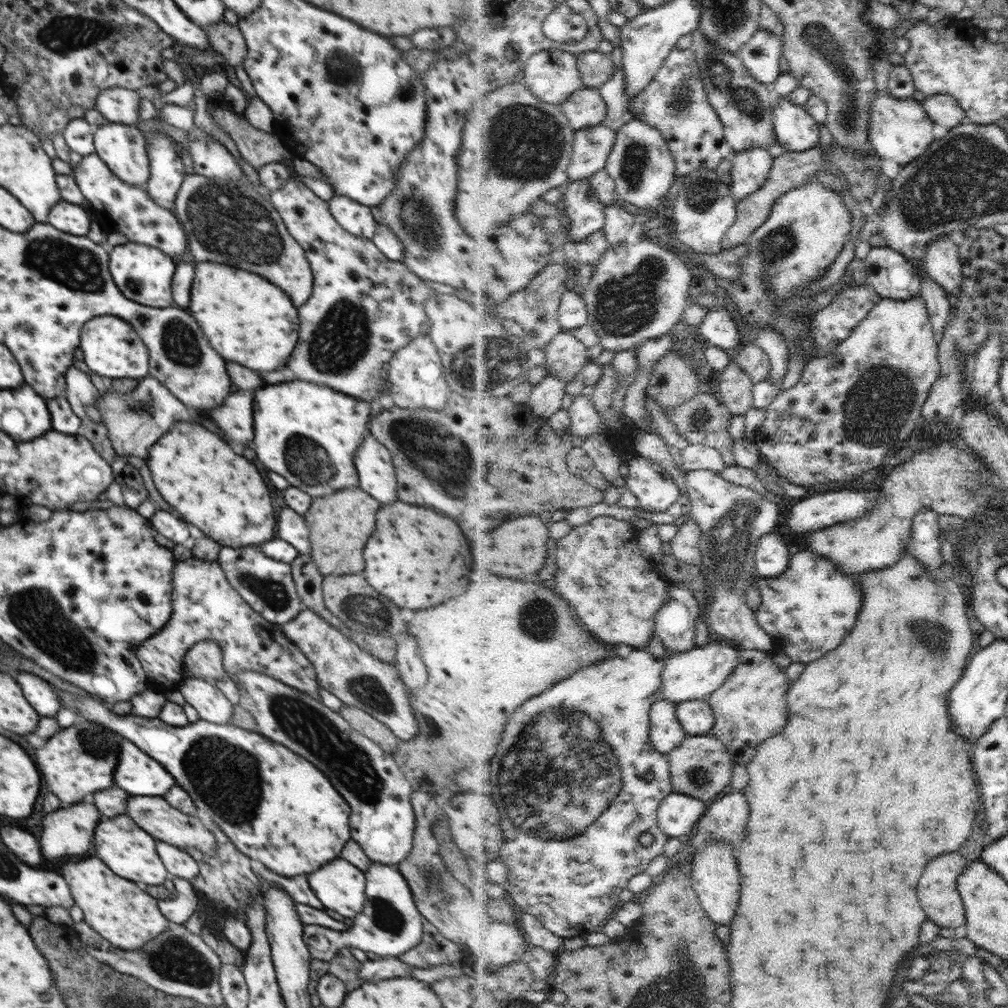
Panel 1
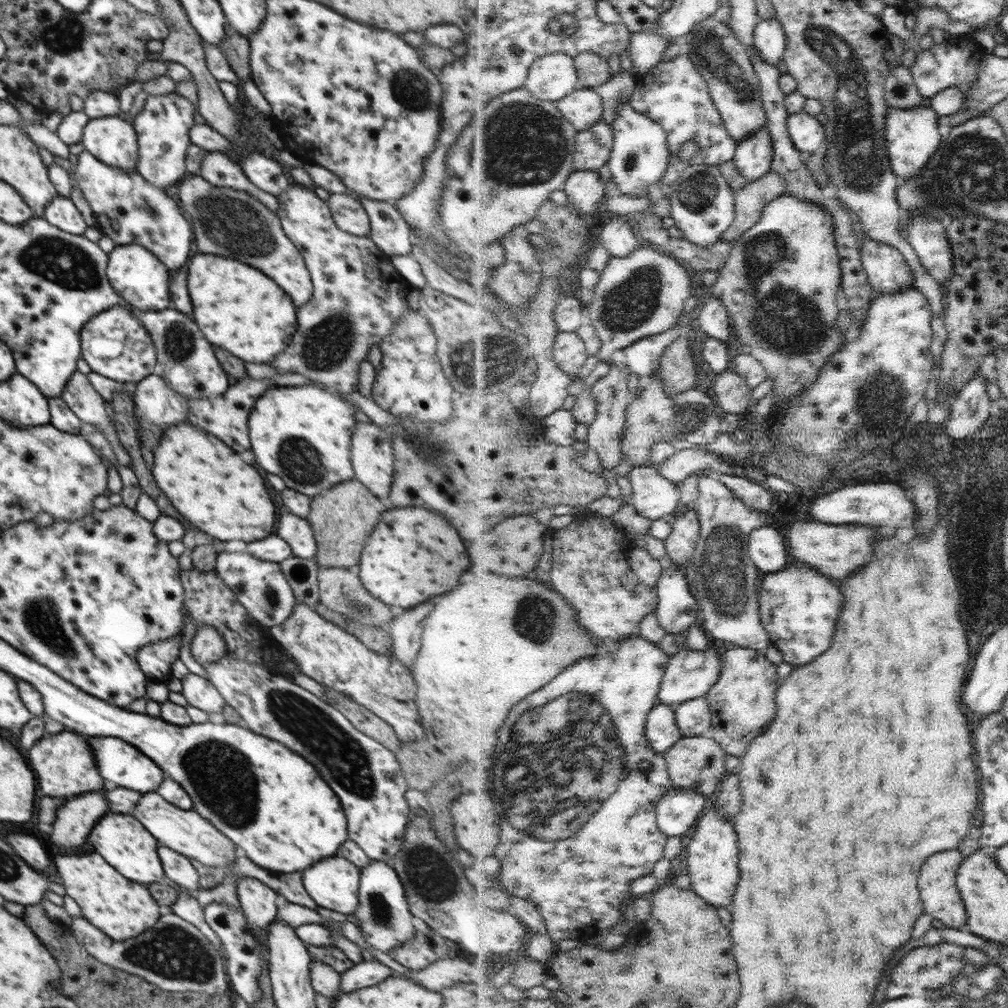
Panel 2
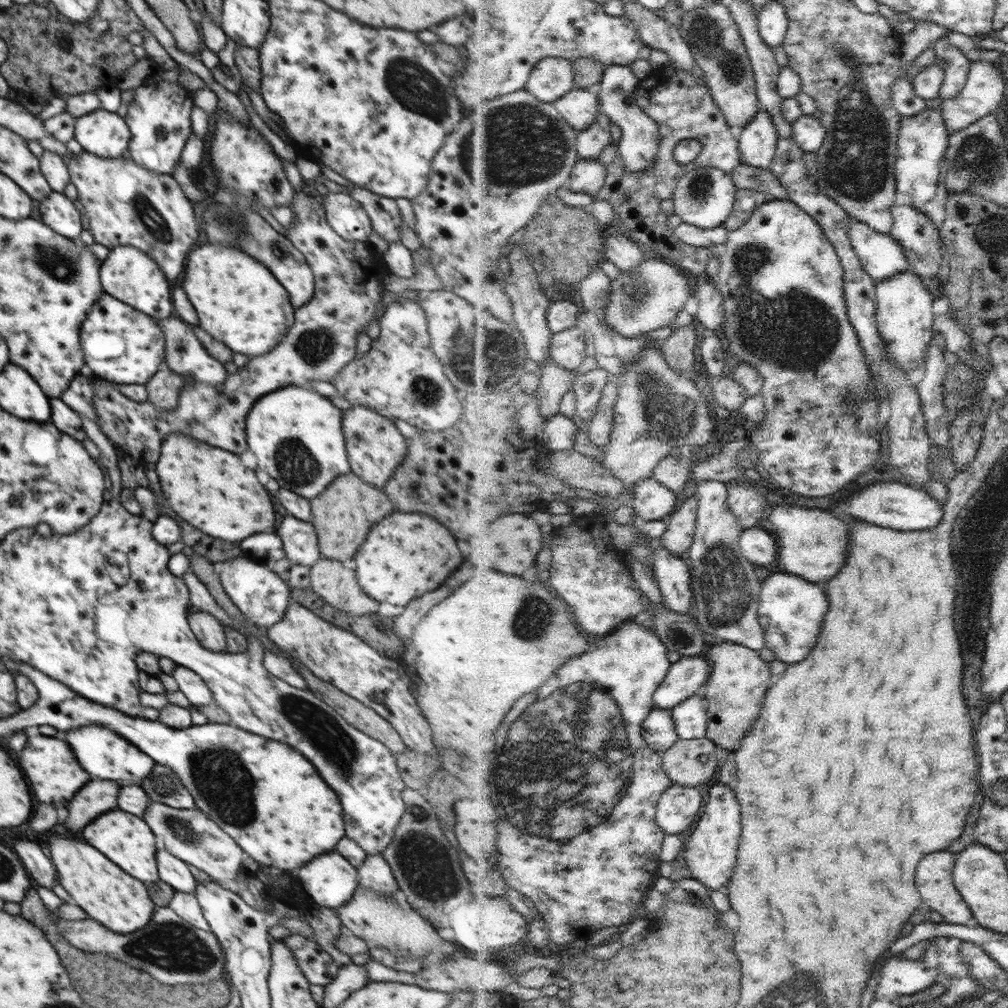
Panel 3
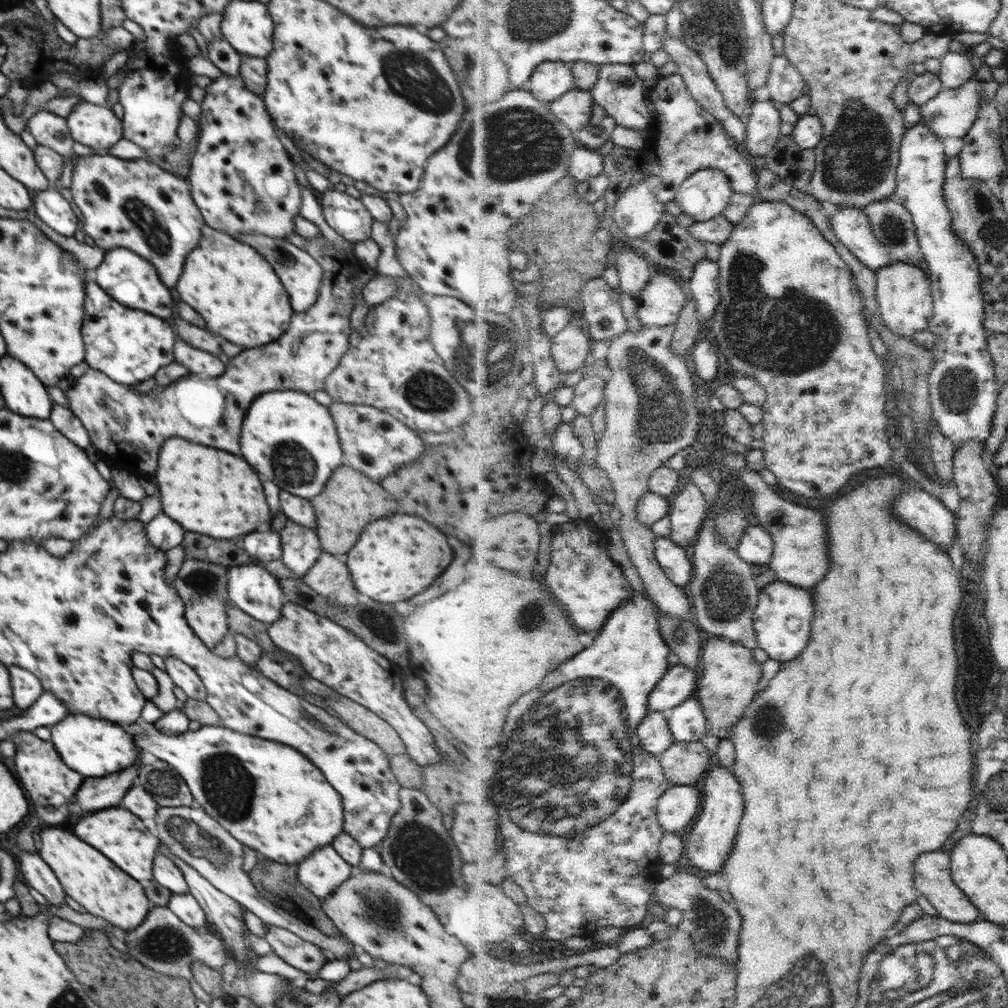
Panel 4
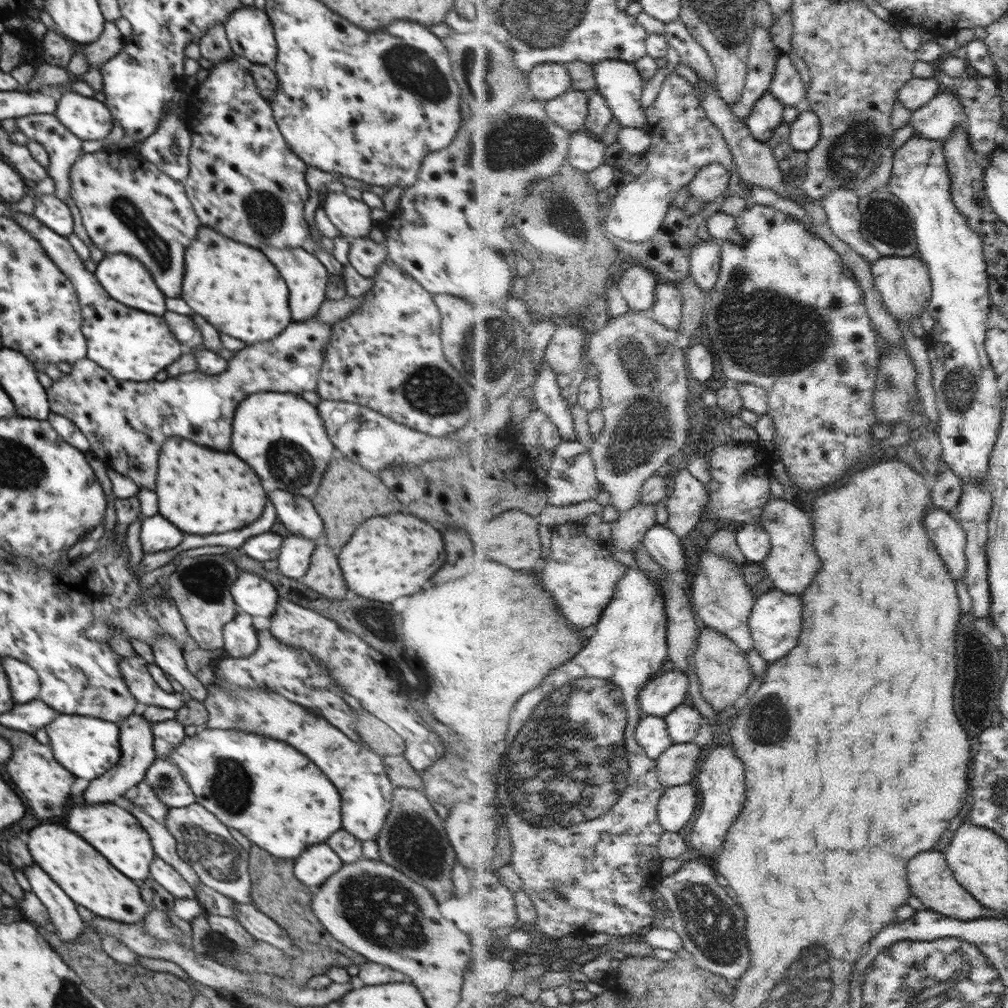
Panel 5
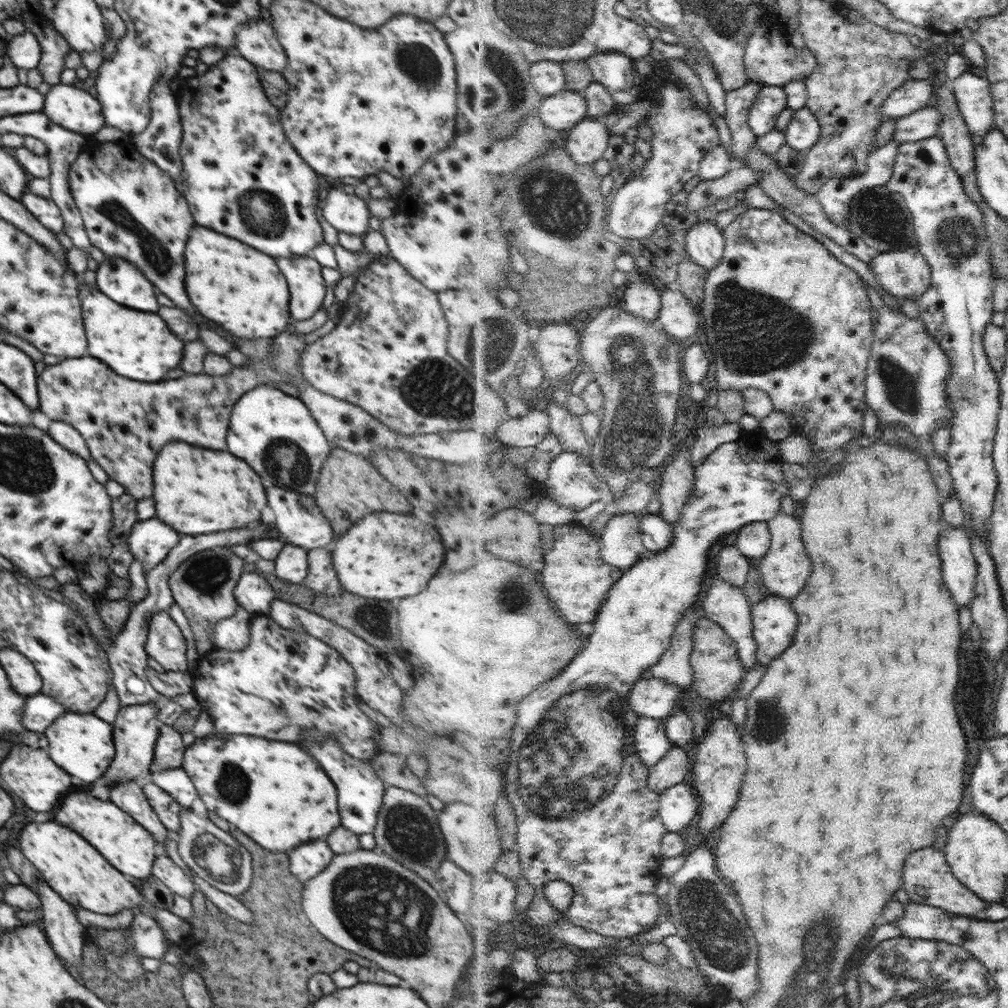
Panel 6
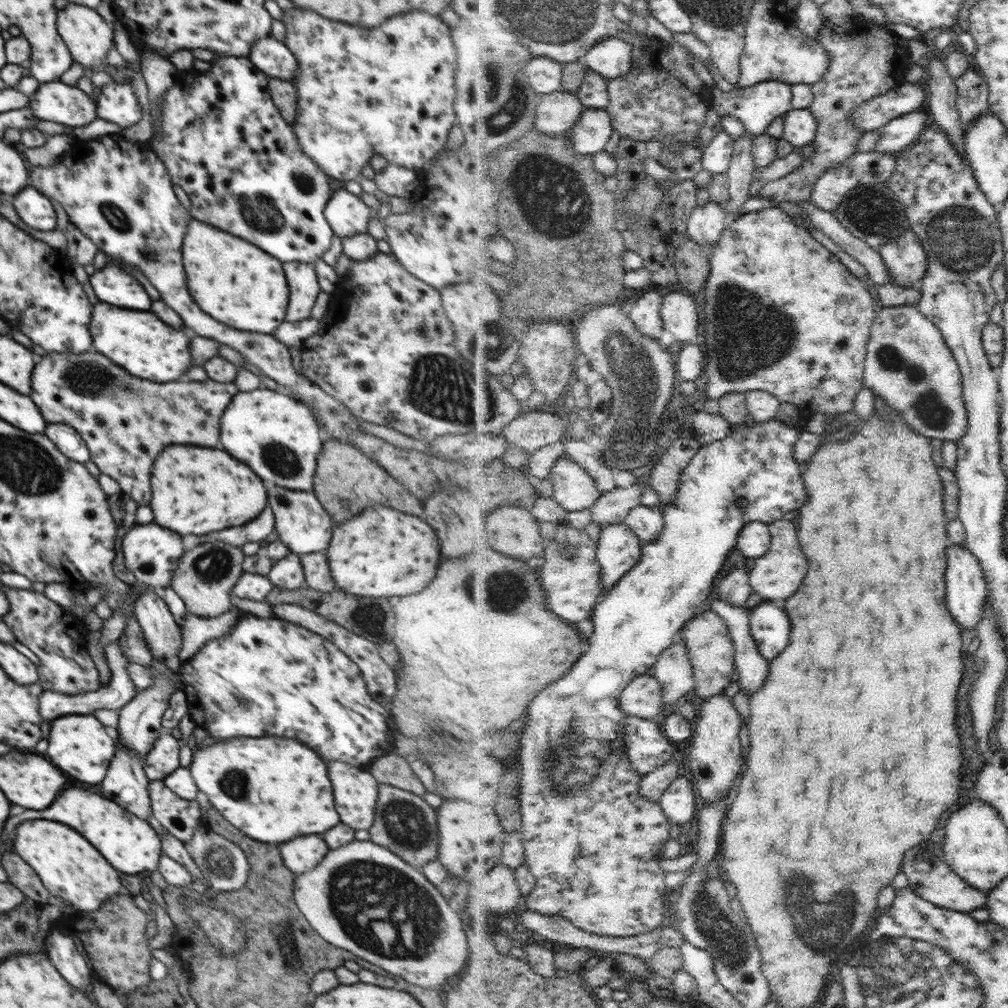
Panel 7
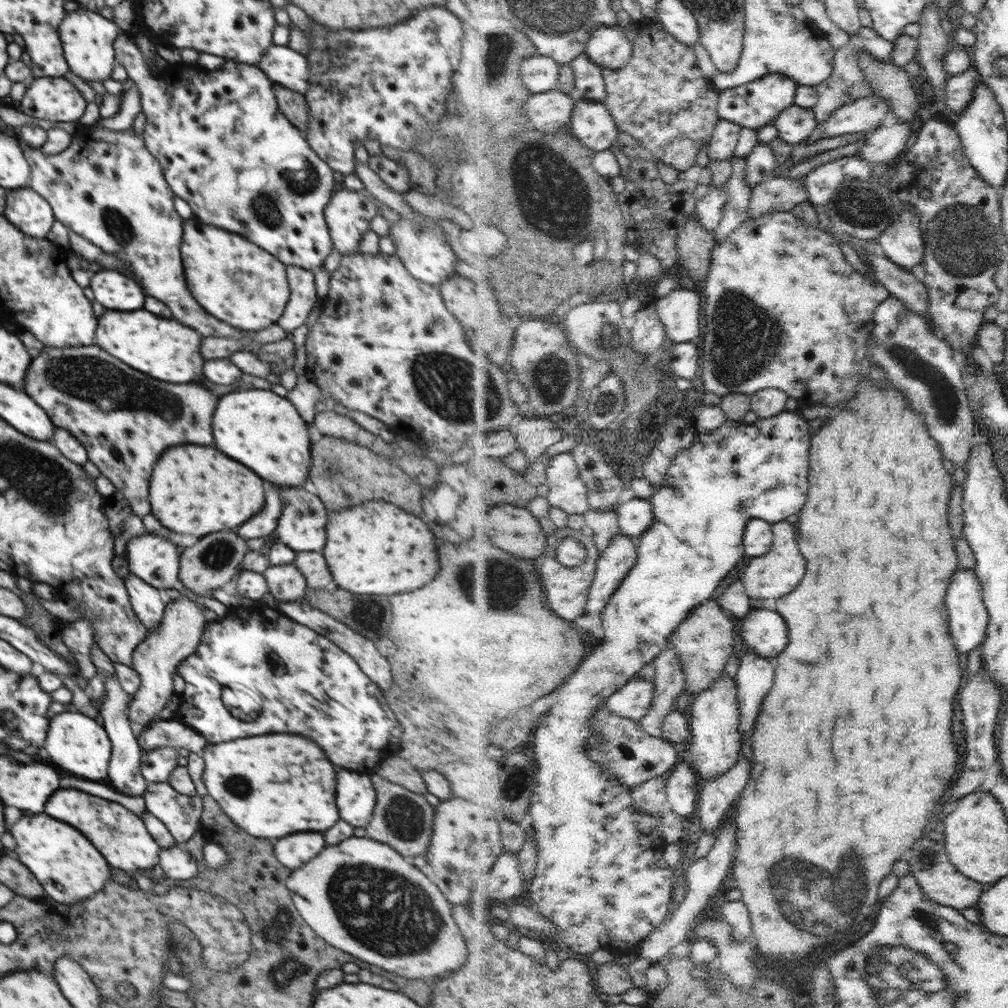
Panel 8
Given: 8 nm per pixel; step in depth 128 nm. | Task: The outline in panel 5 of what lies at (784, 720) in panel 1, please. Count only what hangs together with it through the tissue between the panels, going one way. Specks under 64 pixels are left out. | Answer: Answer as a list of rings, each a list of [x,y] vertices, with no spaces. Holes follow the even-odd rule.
[[[704,625],[702,630],[693,661],[699,672],[703,696],[718,711],[732,708],[732,706],[740,708],[744,704],[742,700],[748,688],[754,684],[755,679],[752,664],[748,660],[748,652],[743,652],[742,648],[725,633]]]

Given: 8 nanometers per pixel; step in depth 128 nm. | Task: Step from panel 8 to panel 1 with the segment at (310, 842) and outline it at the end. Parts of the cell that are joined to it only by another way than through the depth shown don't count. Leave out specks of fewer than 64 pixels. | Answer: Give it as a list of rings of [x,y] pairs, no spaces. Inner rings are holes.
[[[340,858],[332,860],[320,870],[308,874],[308,882],[326,909],[350,919],[363,911],[366,877],[351,862]]]

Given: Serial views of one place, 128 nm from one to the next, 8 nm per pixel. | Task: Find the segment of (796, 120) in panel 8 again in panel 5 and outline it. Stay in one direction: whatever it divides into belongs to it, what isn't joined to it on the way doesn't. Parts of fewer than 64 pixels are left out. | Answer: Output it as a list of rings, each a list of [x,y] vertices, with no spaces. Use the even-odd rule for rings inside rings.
[[[812,111],[801,112],[800,118],[793,125],[792,144],[797,150],[814,151],[822,139],[821,116]]]

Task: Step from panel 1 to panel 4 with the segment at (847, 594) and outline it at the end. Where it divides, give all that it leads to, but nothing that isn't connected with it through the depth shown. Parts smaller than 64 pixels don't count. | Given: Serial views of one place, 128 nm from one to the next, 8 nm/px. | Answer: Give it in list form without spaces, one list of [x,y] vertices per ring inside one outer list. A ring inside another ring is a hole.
[[[780,580],[770,583],[763,588],[762,602],[758,605],[754,616],[760,648],[766,651],[770,658],[781,662],[800,658],[810,644],[814,616],[816,616],[816,602],[810,590]]]

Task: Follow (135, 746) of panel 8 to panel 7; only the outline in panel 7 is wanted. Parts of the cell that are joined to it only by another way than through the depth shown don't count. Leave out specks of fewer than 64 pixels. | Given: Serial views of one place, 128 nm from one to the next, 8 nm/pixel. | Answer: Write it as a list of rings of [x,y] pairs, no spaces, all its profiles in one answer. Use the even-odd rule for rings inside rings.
[[[116,739],[116,758],[102,781],[102,796],[114,800],[142,820],[153,814],[149,797],[149,778],[143,769],[143,758],[128,751]]]

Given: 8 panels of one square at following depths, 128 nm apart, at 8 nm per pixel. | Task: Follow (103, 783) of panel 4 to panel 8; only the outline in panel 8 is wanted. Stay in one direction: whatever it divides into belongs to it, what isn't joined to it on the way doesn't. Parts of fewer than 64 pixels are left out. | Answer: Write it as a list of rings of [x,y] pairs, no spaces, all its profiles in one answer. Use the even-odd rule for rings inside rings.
[[[186,596],[178,601],[172,600],[166,605],[164,617],[156,631],[147,632],[146,639],[134,650],[133,667],[140,676],[141,686],[134,694],[127,708],[127,717],[140,726],[148,726],[157,720],[159,712],[168,704],[174,691],[174,676],[177,666],[188,656],[198,651],[202,644],[204,630],[208,621],[204,617],[203,607],[192,602]]]

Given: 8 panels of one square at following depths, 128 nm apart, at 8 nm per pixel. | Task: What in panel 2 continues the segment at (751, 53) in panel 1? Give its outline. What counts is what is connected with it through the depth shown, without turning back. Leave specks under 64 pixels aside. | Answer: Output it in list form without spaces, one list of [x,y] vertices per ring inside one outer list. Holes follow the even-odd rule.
[[[779,18],[761,19],[754,40],[761,57],[767,62],[777,65],[785,60],[788,39],[785,26]]]

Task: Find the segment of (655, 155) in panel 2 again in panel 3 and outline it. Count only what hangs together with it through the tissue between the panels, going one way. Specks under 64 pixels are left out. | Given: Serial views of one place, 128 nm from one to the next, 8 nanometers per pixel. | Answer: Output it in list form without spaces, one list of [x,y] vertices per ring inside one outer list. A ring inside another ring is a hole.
[[[610,65],[607,67],[603,82],[597,91],[601,98],[602,111],[611,116],[614,123],[622,127],[624,138],[620,141],[619,154],[622,155],[629,173],[652,173],[658,164],[662,131],[660,123],[650,116],[637,101],[641,79],[634,74],[630,65]]]

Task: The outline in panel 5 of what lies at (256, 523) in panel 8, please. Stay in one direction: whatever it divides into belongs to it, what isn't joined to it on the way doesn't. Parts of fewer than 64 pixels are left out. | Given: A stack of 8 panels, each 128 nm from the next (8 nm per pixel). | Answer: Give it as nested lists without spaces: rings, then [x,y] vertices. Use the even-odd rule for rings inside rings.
[[[138,654],[130,658],[122,657],[119,662],[122,678],[141,708],[154,705],[178,710],[186,701],[193,699],[186,692],[170,694],[162,691],[150,676],[149,665]]]

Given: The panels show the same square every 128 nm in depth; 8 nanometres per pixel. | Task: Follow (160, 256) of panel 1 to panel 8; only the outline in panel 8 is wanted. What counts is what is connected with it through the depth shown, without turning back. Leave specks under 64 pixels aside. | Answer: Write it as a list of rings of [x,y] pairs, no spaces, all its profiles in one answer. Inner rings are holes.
[[[106,270],[91,274],[89,287],[95,300],[108,310],[140,310],[144,308],[144,290],[120,270]]]

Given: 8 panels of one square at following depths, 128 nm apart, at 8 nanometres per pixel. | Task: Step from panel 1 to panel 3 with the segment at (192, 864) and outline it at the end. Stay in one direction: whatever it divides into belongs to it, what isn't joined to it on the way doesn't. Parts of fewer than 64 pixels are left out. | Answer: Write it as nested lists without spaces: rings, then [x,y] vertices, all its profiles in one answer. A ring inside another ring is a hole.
[[[160,849],[156,853],[160,880],[175,888],[176,891],[193,894],[197,889],[189,864],[176,858],[170,851]]]

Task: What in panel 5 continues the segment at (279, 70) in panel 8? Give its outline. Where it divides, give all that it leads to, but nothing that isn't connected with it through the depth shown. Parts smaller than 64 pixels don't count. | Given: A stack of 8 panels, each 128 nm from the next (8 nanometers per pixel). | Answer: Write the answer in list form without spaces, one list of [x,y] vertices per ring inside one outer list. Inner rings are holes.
[[[255,6],[237,8],[224,25],[230,48],[237,58],[274,68],[278,44],[265,10]]]

